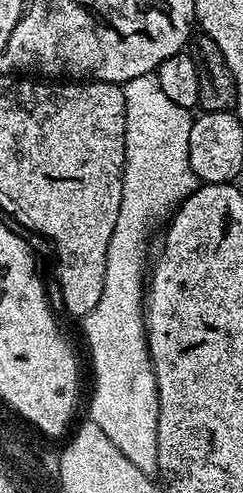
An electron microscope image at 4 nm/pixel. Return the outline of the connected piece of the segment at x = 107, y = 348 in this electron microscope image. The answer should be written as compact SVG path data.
M153 73L134 77L130 81L122 84L124 96L126 97L126 133L124 134L124 184L122 185L122 205L118 209L118 225L114 225L114 237L110 237L110 249L106 249L106 277L102 281L102 297L98 297L98 305L90 309L90 313L83 316L84 339L88 342L88 351L92 354L92 404L89 405L88 411L90 421L118 445L122 457L126 461L131 461L133 465L138 465L142 473L155 476L157 474L156 466L158 465L158 385L156 384L156 374L152 368L152 358L148 352L148 332L144 330L144 309L146 306L146 259L144 263L144 234L148 231L151 223L167 220L175 212L176 208L196 190L198 180L196 175L191 171L190 161L188 160L188 146L190 145L190 129L193 122L193 112L182 105L174 105L170 97L166 97L166 92L162 85L158 85L158 77Z

